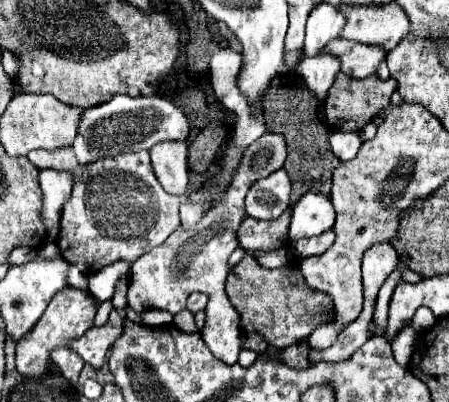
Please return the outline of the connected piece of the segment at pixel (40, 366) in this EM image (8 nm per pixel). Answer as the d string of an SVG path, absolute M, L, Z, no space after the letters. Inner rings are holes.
M72 287L60 289L52 297L48 309L44 311L44 315L36 323L36 327L26 337L22 337L18 341L18 345L16 345L16 369L32 381L42 379L46 375L50 351L56 347L66 347L68 341L74 337L82 337L94 325L94 315L96 315L96 303L94 303L92 295L88 295L86 291L80 291L80 289L72 289Z

